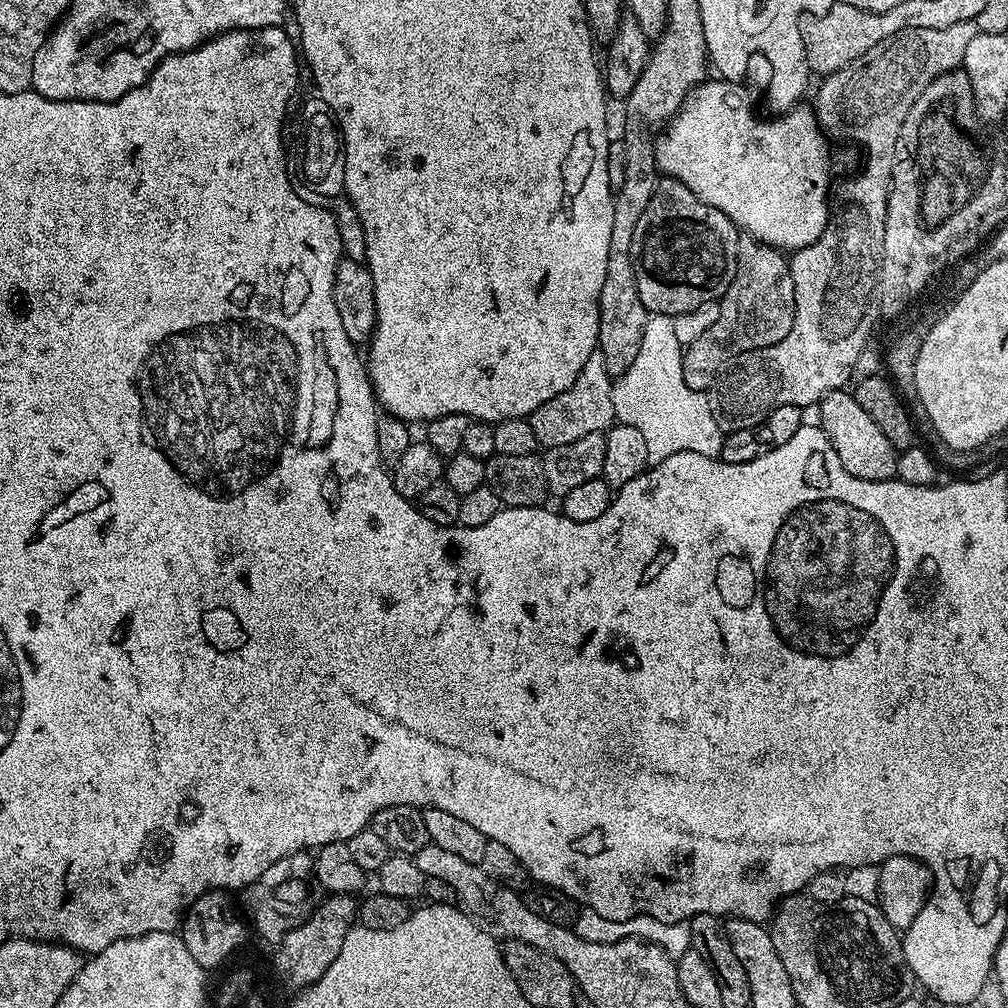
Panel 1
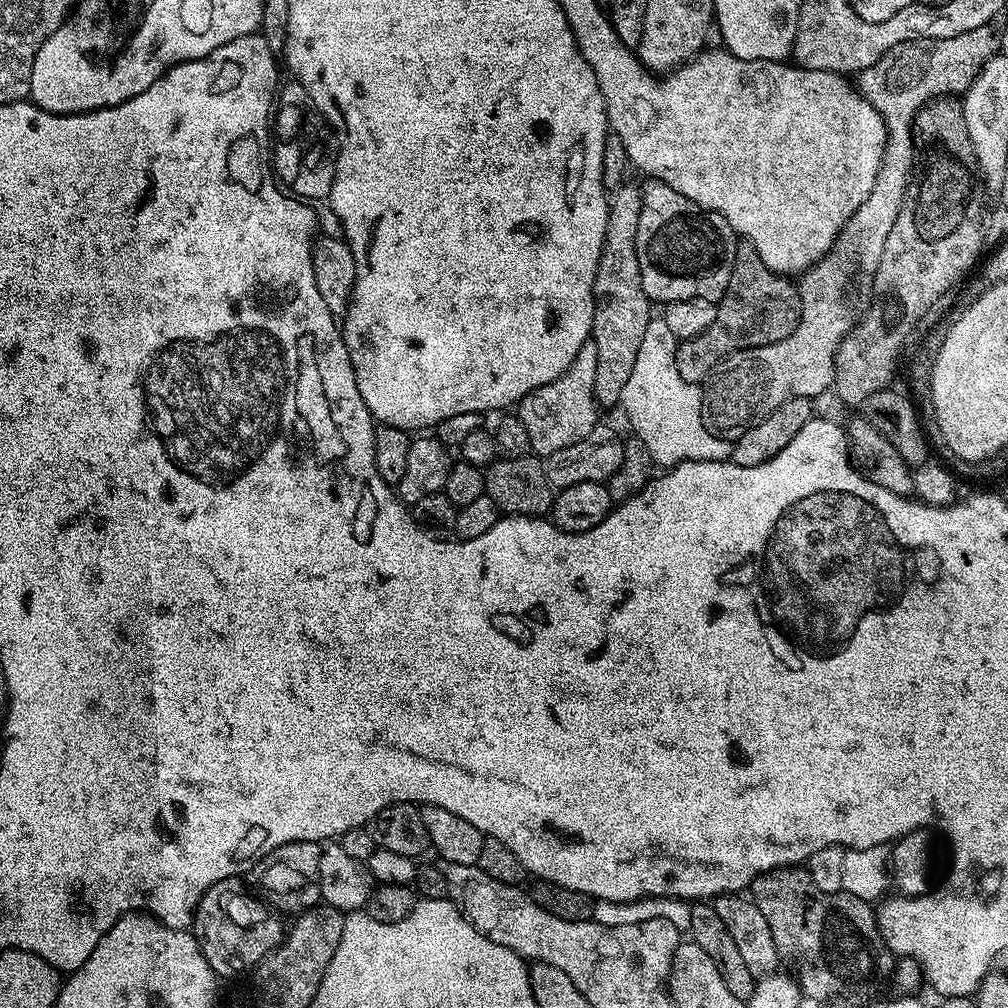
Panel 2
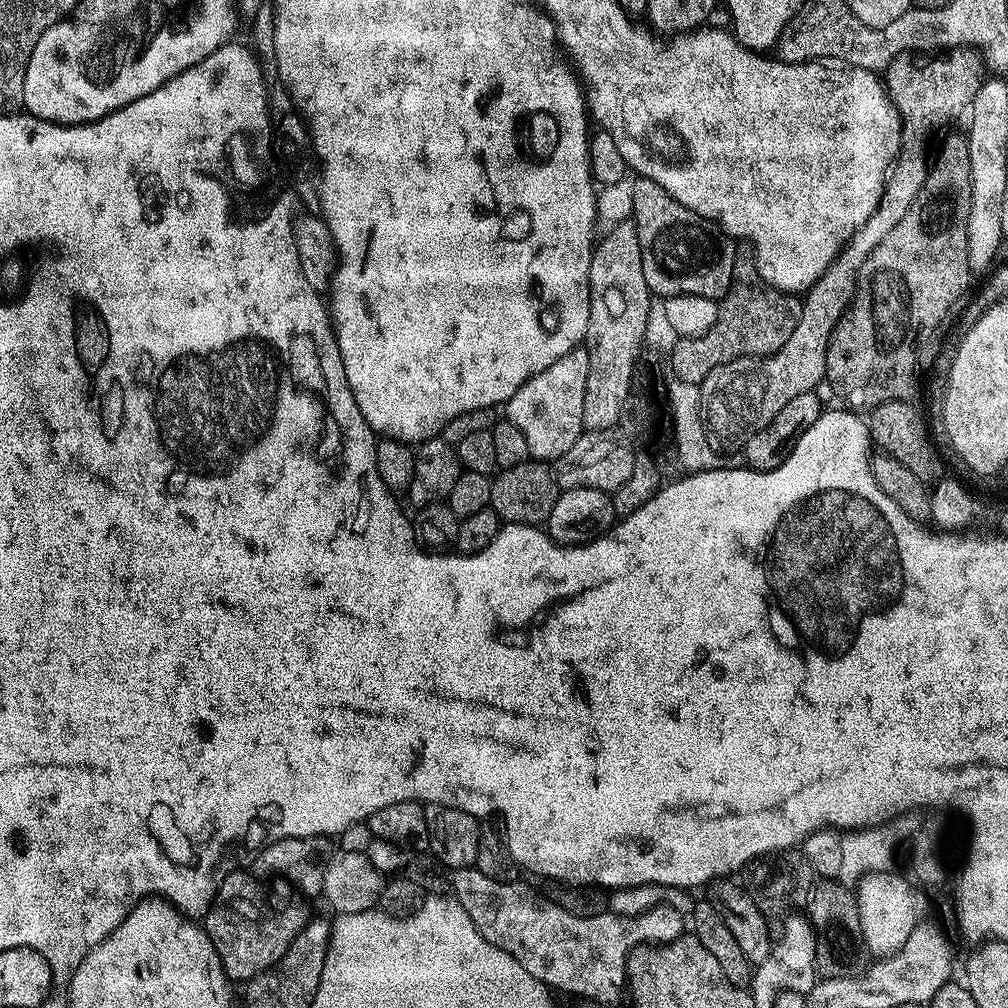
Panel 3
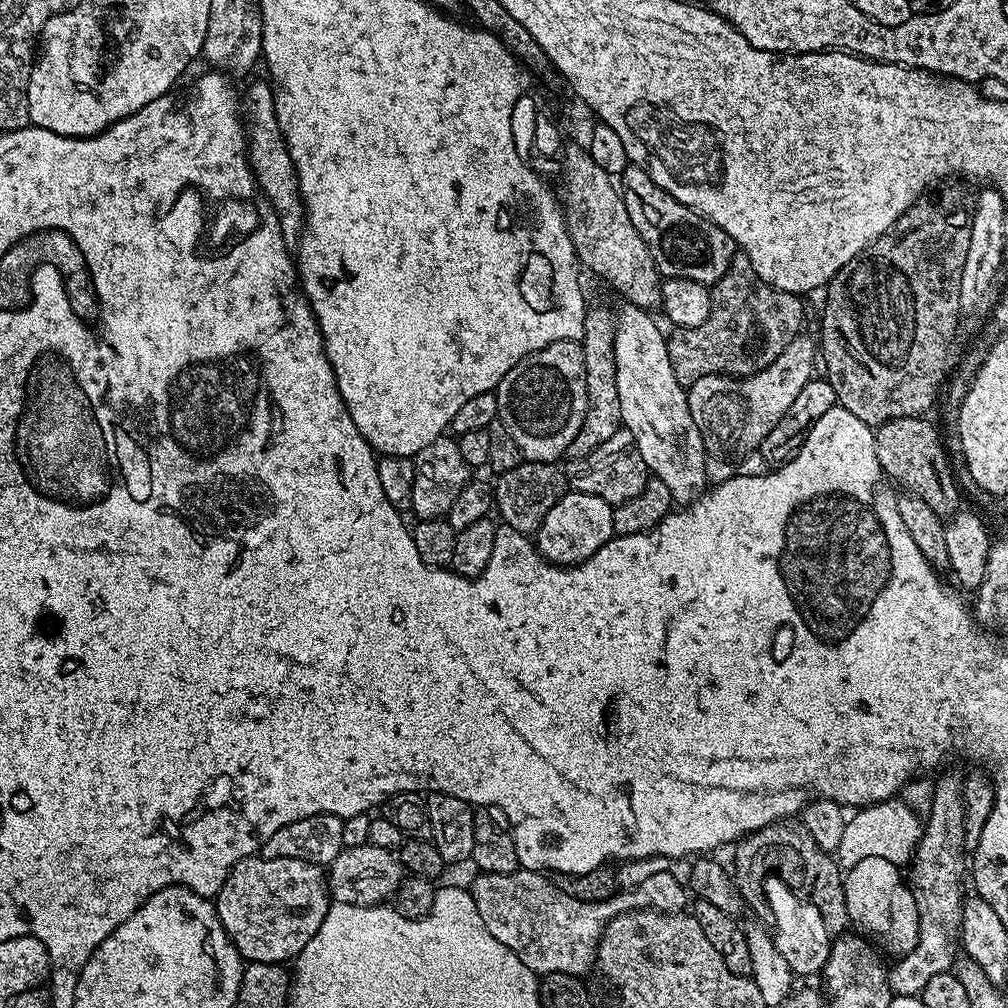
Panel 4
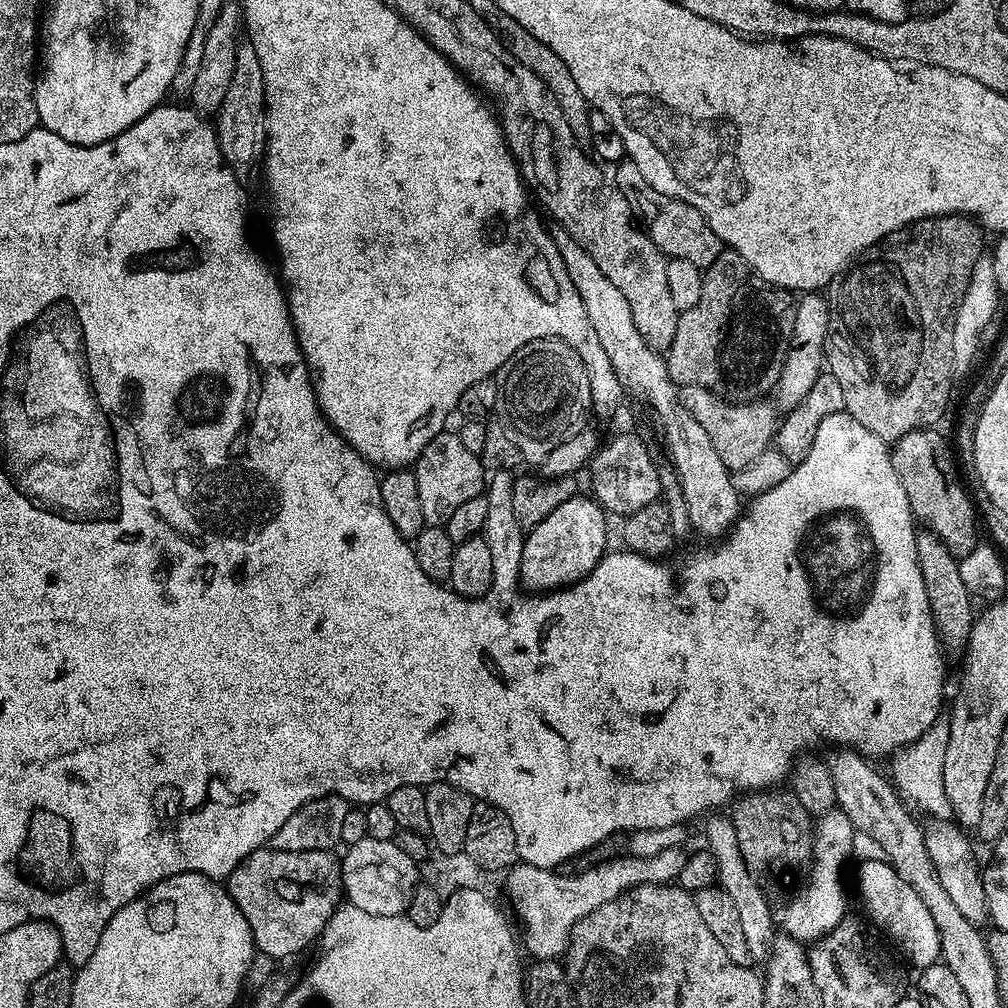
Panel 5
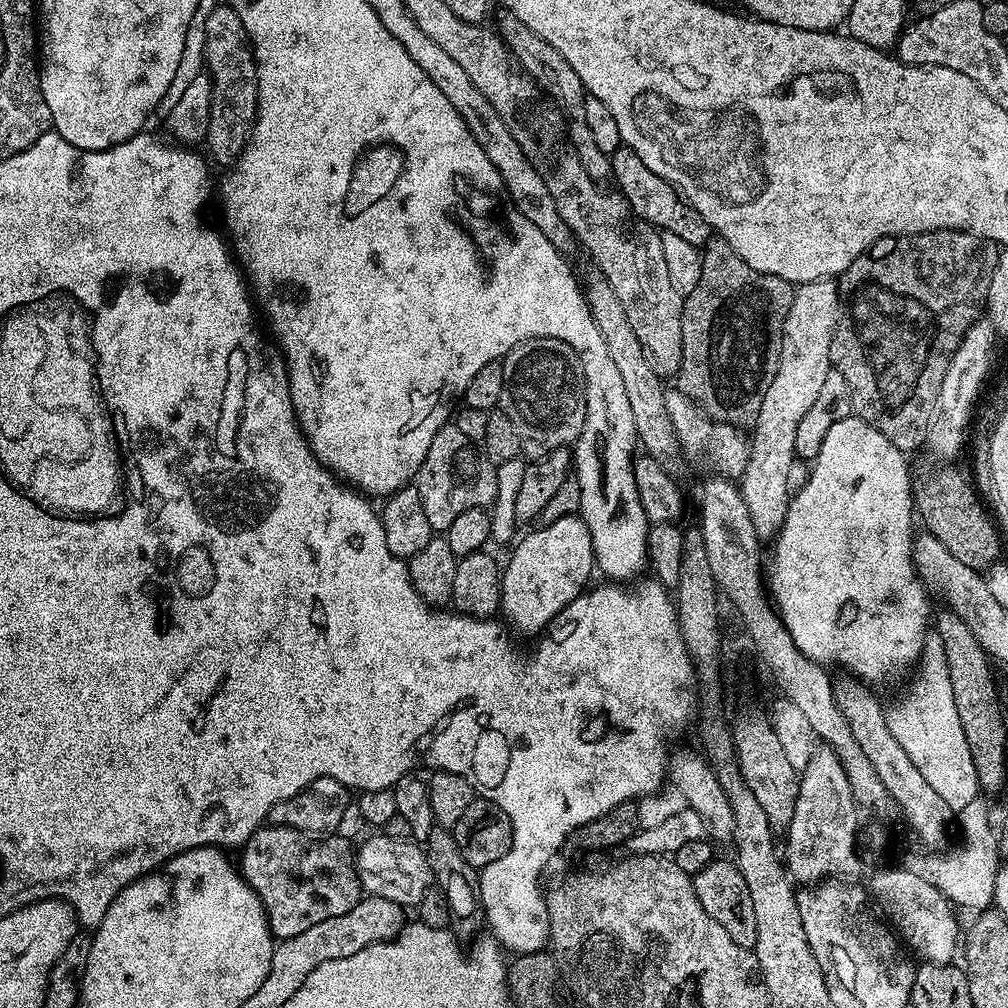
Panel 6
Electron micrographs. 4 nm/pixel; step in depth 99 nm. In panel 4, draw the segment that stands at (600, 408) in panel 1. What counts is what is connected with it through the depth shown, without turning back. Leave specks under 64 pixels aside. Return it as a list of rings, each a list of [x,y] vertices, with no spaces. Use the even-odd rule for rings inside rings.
[[[559,340],[553,344],[547,344],[542,350],[530,353],[522,358],[498,382],[495,390],[498,402],[498,418],[510,430],[514,442],[518,442],[518,450],[524,460],[534,462],[546,462],[551,464],[559,461],[565,455],[574,442],[574,434],[582,430],[582,422],[586,418],[586,406],[588,395],[586,394],[586,362],[582,358],[582,346],[579,340]]]

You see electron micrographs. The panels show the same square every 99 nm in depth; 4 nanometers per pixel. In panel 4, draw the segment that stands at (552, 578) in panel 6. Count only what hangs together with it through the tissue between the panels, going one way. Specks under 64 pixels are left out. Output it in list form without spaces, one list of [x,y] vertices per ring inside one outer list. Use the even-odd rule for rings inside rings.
[[[571,490],[565,492],[558,502],[554,502],[550,514],[546,514],[542,526],[534,533],[536,550],[551,564],[560,564],[564,568],[586,562],[586,558],[602,550],[607,540],[612,539],[612,510],[613,505],[594,494],[582,494]]]

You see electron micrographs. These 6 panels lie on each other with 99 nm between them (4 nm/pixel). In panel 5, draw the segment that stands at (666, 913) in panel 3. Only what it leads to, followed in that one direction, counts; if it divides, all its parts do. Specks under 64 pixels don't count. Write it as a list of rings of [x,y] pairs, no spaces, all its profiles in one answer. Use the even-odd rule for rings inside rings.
[[[656,852],[653,856],[627,856],[621,854],[612,860],[585,867],[575,874],[565,874],[560,870],[539,868],[533,864],[517,862],[507,869],[508,900],[524,927],[522,948],[529,957],[533,955],[555,955],[567,945],[572,928],[598,906],[618,898],[629,888],[640,884],[666,884],[678,876],[678,856],[672,852]]]

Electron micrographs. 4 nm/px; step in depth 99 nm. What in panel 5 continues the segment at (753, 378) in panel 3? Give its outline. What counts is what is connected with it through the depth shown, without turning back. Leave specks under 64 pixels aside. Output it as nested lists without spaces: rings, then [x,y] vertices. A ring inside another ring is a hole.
[[[683,386],[679,389],[680,405],[695,420],[704,424],[710,442],[729,470],[749,466],[750,463],[770,448],[778,427],[778,408],[775,403],[761,398],[748,404],[729,404],[720,396],[714,396],[702,386]],[[769,402],[769,404],[767,404]]]

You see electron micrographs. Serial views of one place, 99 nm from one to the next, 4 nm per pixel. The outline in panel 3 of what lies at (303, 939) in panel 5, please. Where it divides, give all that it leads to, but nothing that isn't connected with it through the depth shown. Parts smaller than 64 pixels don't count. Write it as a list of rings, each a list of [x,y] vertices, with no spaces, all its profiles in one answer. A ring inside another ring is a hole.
[[[243,870],[230,872],[220,883],[210,910],[202,917],[202,927],[210,942],[214,942],[224,973],[232,982],[247,982],[262,970],[274,966],[310,919],[308,908],[304,905],[305,897],[283,878],[275,881],[272,893],[260,904],[257,877],[252,876],[247,876]]]

